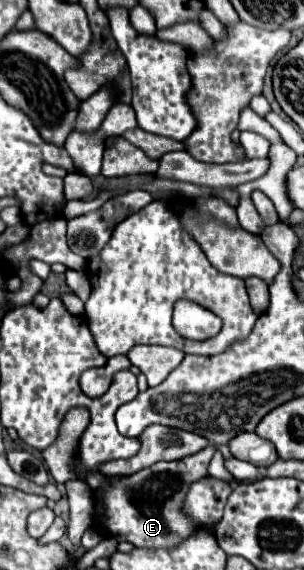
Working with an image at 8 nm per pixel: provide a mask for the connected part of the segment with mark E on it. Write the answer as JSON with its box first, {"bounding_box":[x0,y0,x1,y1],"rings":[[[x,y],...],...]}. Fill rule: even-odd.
{"bounding_box":[84,446,214,548],"rings":[[[206,446],[192,456],[174,462],[158,462],[132,476],[118,478],[116,482],[106,482],[106,476],[102,476],[100,472],[86,474],[84,480],[102,498],[106,530],[118,542],[130,542],[136,548],[174,548],[184,542],[192,532],[196,532],[196,526],[180,512],[180,506],[186,498],[190,482],[208,476],[206,468],[214,452],[214,446]]]}

